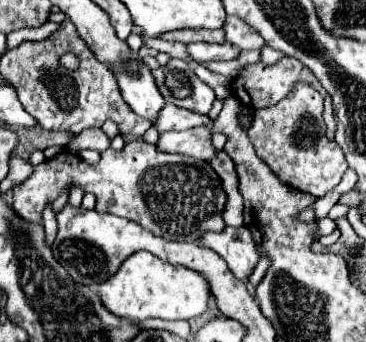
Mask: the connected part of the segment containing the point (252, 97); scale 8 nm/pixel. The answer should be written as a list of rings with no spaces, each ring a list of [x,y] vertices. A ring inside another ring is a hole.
[[[283,57],[281,61],[273,63],[273,65],[265,65],[265,63],[255,63],[255,65],[245,65],[243,69],[239,69],[237,77],[233,79],[231,87],[233,87],[233,93],[235,97],[249,109],[263,109],[263,107],[271,107],[275,103],[279,103],[283,99],[283,95],[287,95],[287,91],[291,91],[293,83],[297,81],[303,81],[303,83],[309,83],[311,87],[319,89],[319,93],[325,97],[325,111],[323,111],[323,119],[325,119],[325,125],[327,125],[327,137],[333,141],[335,137],[335,119],[333,119],[333,107],[331,107],[331,97],[329,93],[321,87],[321,83],[317,81],[317,77],[307,69],[303,67],[303,63],[299,63],[297,59],[293,57]]]

